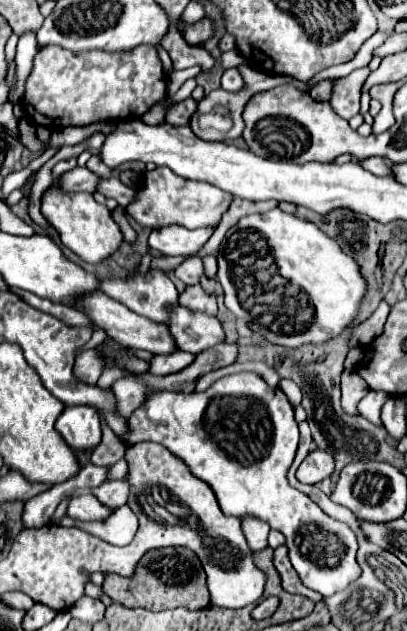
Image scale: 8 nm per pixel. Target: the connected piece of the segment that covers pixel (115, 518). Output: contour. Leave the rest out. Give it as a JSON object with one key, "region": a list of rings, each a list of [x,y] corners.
{"region":[[[127,504],[117,509],[112,515],[102,522],[90,522],[90,524],[74,524],[68,516],[62,518],[64,526],[76,526],[82,528],[110,544],[116,546],[126,546],[130,544],[130,540],[134,540],[136,536],[136,528],[138,528],[138,520],[136,515]]]}

